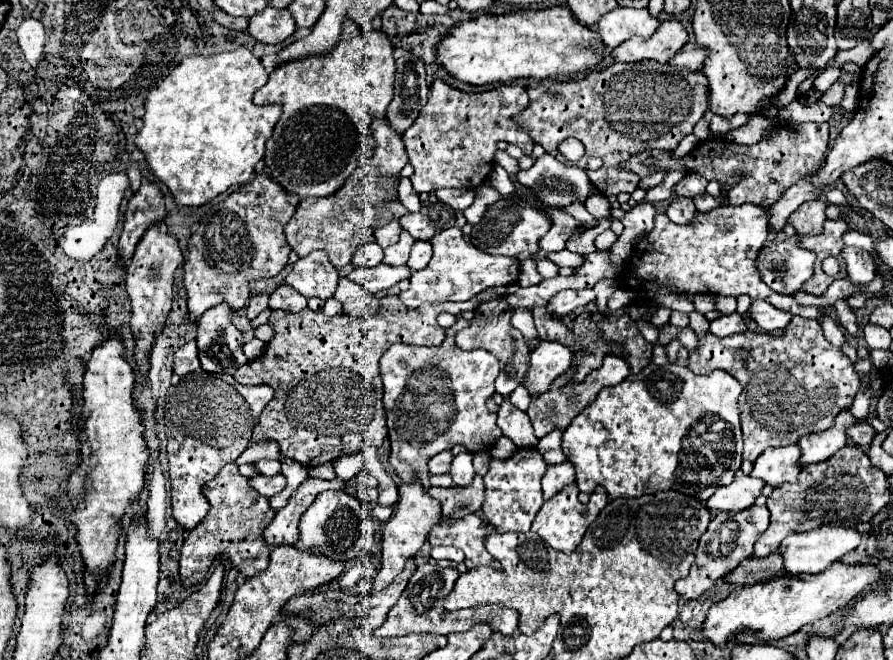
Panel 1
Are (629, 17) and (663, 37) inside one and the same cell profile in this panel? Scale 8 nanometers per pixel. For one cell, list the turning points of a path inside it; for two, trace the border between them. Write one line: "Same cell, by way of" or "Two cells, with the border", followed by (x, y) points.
Two cells, with the border (613, 50), (622, 42), (634, 36), (648, 39), (661, 24)

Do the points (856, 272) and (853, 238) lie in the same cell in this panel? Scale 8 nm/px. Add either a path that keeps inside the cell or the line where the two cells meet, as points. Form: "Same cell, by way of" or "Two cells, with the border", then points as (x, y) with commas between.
Two cells, with the border (845, 247), (854, 247), (866, 251), (868, 254), (870, 254), (870, 256), (872, 256), (872, 260), (874, 260), (874, 264), (877, 268)

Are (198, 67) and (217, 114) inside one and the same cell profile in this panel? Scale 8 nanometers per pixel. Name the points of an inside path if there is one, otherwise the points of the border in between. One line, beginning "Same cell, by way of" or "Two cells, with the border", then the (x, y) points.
Same cell, by way of (203, 91)

